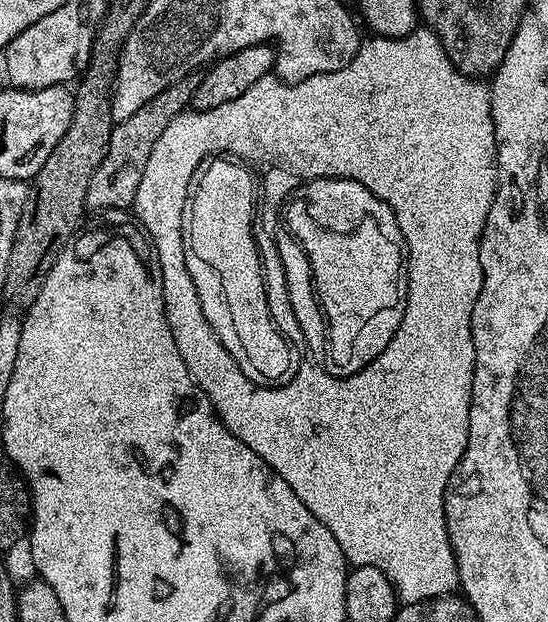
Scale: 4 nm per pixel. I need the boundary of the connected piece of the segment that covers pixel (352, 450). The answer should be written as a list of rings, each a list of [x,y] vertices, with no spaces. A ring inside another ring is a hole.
[[[418,26],[412,32],[400,38],[374,35],[373,40],[366,39],[361,49],[351,58],[347,66],[334,72],[324,72],[298,84],[287,84],[277,79],[276,75],[264,76],[251,90],[243,90],[239,98],[231,102],[223,102],[223,106],[215,106],[215,110],[186,110],[176,116],[159,134],[159,142],[155,142],[155,150],[151,150],[151,158],[147,158],[147,167],[143,170],[143,178],[139,178],[139,190],[135,194],[132,207],[137,208],[137,216],[141,219],[140,227],[147,233],[151,247],[155,253],[155,262],[161,268],[163,282],[163,302],[165,303],[165,317],[171,326],[171,334],[175,338],[175,346],[179,346],[179,354],[183,354],[183,362],[187,362],[187,370],[191,378],[211,402],[217,418],[223,422],[225,429],[243,446],[255,450],[259,458],[335,534],[335,542],[343,550],[346,561],[350,565],[375,566],[375,570],[383,570],[397,591],[397,599],[402,605],[420,604],[436,601],[450,595],[452,588],[458,587],[457,559],[447,534],[445,525],[445,488],[449,485],[451,474],[455,466],[463,458],[463,450],[467,446],[469,437],[469,407],[471,406],[471,390],[473,389],[473,367],[475,366],[475,346],[471,338],[471,310],[475,310],[475,302],[481,293],[483,270],[479,250],[481,249],[481,231],[487,222],[487,214],[491,210],[491,202],[497,193],[497,143],[495,142],[495,126],[491,118],[491,102],[489,88],[480,79],[470,78],[454,64],[441,39],[428,26]],[[293,148],[321,148],[321,168],[317,172],[329,172],[327,178],[347,178],[367,186],[371,194],[375,194],[391,210],[397,219],[401,231],[404,247],[413,255],[413,292],[409,292],[409,316],[405,316],[405,324],[401,324],[401,332],[397,332],[397,340],[387,344],[389,352],[381,356],[381,360],[372,360],[365,368],[350,376],[332,376],[316,363],[305,362],[299,370],[293,373],[293,388],[285,388],[285,392],[261,392],[261,388],[253,388],[253,382],[248,380],[239,370],[233,355],[221,347],[221,341],[213,335],[211,322],[207,322],[207,314],[203,314],[203,306],[199,302],[199,294],[195,290],[195,282],[191,282],[191,274],[187,270],[187,254],[183,250],[183,206],[187,202],[187,186],[191,182],[191,174],[195,174],[197,167],[205,160],[218,154],[228,154],[246,165],[253,160],[281,160],[281,164],[293,164]]]

